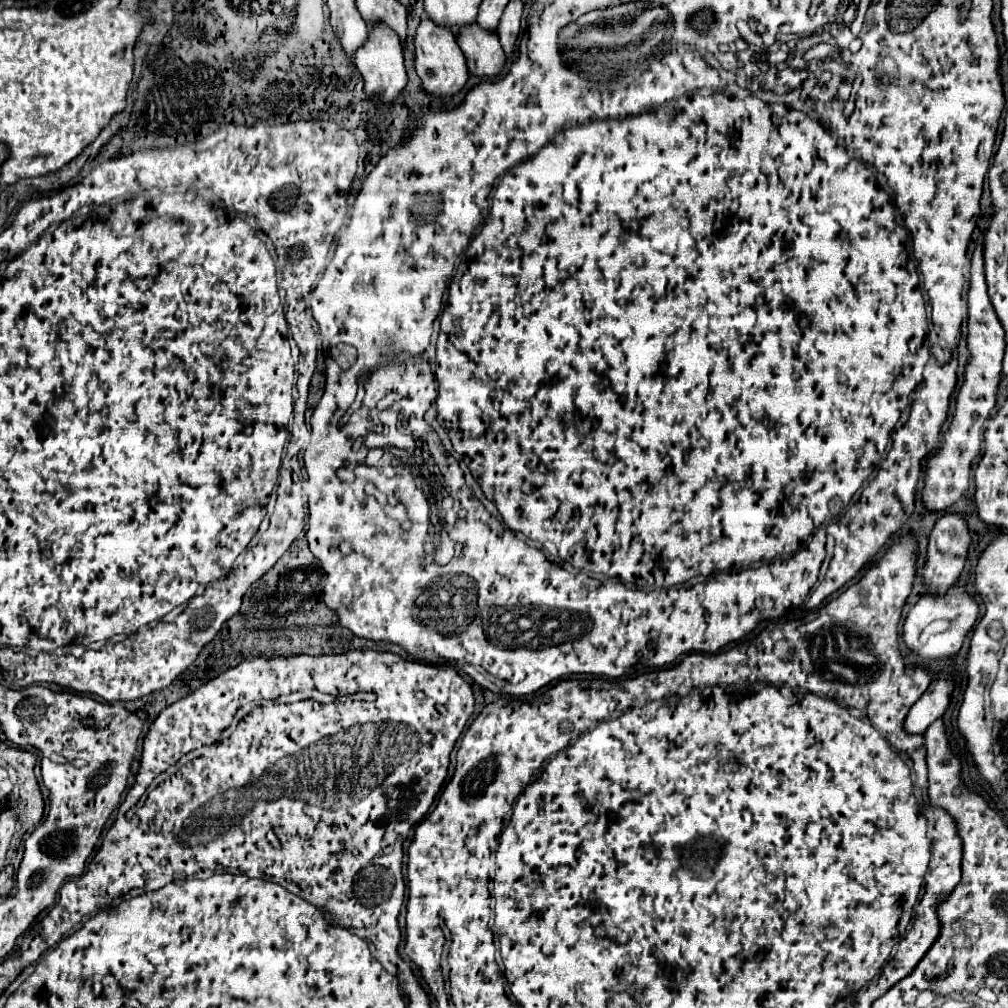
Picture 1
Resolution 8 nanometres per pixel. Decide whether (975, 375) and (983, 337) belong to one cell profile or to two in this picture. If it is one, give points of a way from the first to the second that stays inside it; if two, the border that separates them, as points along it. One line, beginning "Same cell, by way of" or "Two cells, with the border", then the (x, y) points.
Same cell, by way of (980, 357)

